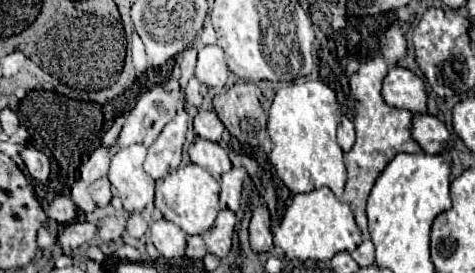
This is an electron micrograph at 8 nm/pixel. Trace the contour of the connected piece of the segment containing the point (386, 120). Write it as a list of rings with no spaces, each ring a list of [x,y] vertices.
[[[414,17],[408,19],[408,23],[392,25],[384,31],[384,39],[380,43],[380,51],[368,59],[366,63],[360,65],[360,69],[350,77],[352,81],[352,95],[356,99],[356,117],[354,117],[354,127],[356,127],[356,143],[354,147],[344,153],[344,165],[348,171],[348,181],[344,195],[340,197],[342,203],[348,203],[356,215],[356,223],[362,233],[366,233],[366,199],[370,195],[370,189],[382,169],[394,159],[398,153],[422,153],[420,145],[412,139],[412,111],[406,109],[394,109],[388,107],[386,101],[382,99],[382,79],[393,66],[393,62],[403,59],[406,56],[407,46],[405,33],[408,27],[414,23]]]

